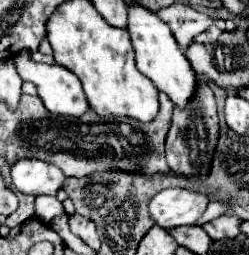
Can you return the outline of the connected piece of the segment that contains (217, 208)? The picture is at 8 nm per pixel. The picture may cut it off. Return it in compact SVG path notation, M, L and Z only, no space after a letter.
M212 201L209 203L204 215L194 223L194 225L202 226L208 221L212 221L215 218L224 215L227 211L228 203L220 201Z

